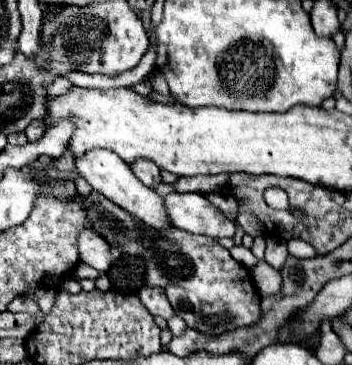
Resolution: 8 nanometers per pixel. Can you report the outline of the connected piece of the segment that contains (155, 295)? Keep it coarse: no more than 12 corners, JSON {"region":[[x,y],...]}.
{"region":[[142,288],[138,296],[152,316],[176,316],[160,288]]}

